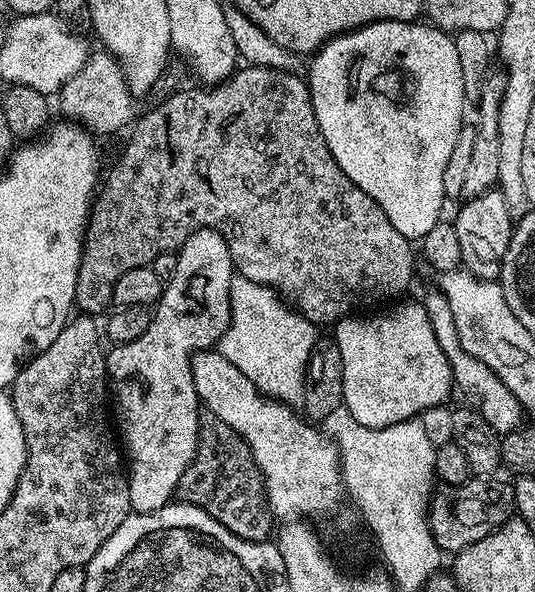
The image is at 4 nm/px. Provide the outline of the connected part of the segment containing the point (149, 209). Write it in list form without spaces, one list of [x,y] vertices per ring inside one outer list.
[[[242,66],[221,84],[197,87],[172,93],[163,104],[156,105],[143,116],[141,113],[133,121],[129,129],[130,137],[127,138],[118,161],[111,166],[110,173],[107,176],[105,173],[100,184],[100,195],[93,201],[90,209],[86,239],[82,241],[82,261],[76,278],[75,305],[86,314],[99,314],[102,311],[105,313],[111,307],[114,287],[116,282],[120,282],[122,275],[128,274],[128,270],[150,266],[160,254],[177,253],[188,237],[201,228],[214,228],[222,235],[224,242],[228,242],[237,275],[262,284],[265,288],[274,289],[295,312],[304,319],[311,320],[315,326],[333,325],[343,316],[349,316],[355,310],[361,309],[358,308],[361,304],[370,304],[373,300],[393,301],[398,298],[393,296],[400,295],[414,276],[415,249],[414,252],[410,249],[413,248],[411,241],[406,240],[404,234],[400,234],[400,230],[392,226],[392,222],[388,222],[388,214],[384,214],[384,210],[380,210],[380,206],[376,206],[376,202],[372,202],[372,198],[368,198],[368,194],[364,194],[364,190],[360,190],[360,186],[356,186],[356,182],[352,182],[352,178],[348,178],[348,174],[340,170],[336,158],[332,158],[332,150],[328,150],[328,142],[324,142],[324,134],[320,134],[320,126],[312,110],[309,83],[301,75],[292,72]]]

